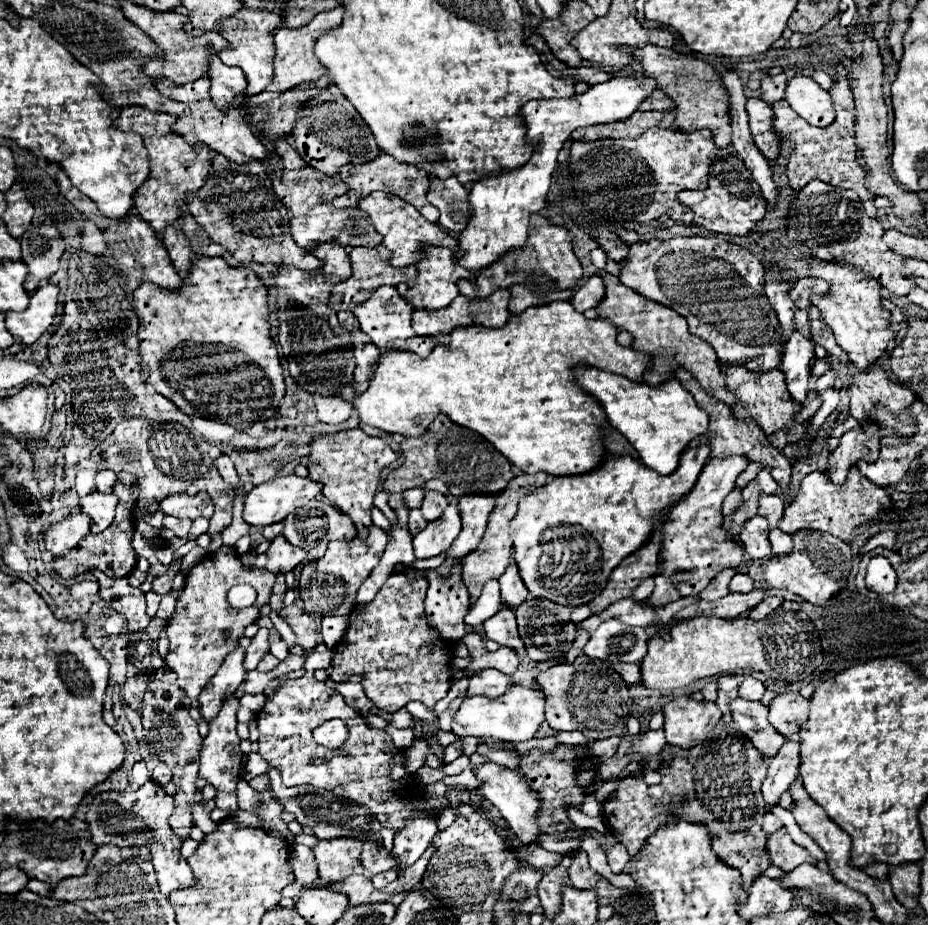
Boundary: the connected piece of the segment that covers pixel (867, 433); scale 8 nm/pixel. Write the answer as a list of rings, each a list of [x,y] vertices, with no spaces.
[[[867,420],[867,424],[859,424],[841,436],[839,446],[829,456],[829,478],[835,484],[843,484],[849,466],[853,466],[857,460],[877,460],[879,450],[881,444],[879,436],[875,436],[875,424],[871,424],[871,420]]]

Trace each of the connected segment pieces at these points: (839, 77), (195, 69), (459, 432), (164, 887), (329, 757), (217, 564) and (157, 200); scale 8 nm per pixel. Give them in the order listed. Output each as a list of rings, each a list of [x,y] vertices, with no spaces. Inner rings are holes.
[[[829,52],[823,56],[825,60],[821,62],[825,70],[829,70],[829,66],[833,68],[833,86],[829,88],[829,94],[833,98],[833,106],[835,106],[835,120],[833,124],[825,126],[825,128],[817,128],[807,124],[807,120],[803,120],[797,112],[791,110],[791,106],[785,100],[779,100],[773,104],[773,130],[775,134],[789,142],[793,146],[793,156],[789,156],[785,174],[789,178],[789,186],[793,190],[803,188],[809,180],[819,178],[827,184],[833,186],[841,186],[841,188],[851,188],[857,194],[861,194],[863,198],[871,198],[871,194],[865,190],[863,186],[863,178],[865,172],[861,170],[859,164],[855,164],[855,150],[853,150],[853,96],[849,90],[849,70],[847,66],[843,66],[843,62],[835,56],[835,52]]]
[[[121,2],[119,8],[123,8],[123,14],[127,16],[127,20],[131,20],[137,28],[141,28],[163,50],[163,58],[151,58],[145,66],[141,66],[143,72],[151,78],[163,76],[173,80],[175,84],[193,82],[201,76],[207,76],[207,56],[227,48],[227,40],[223,40],[217,32],[203,32],[199,36],[185,34],[183,24],[187,24],[187,16],[181,16],[177,12],[155,12],[135,2]]]
[[[437,416],[427,432],[419,438],[405,438],[401,442],[401,452],[405,462],[401,468],[391,470],[383,482],[383,492],[397,494],[407,488],[417,488],[431,478],[443,480],[453,496],[463,494],[495,494],[507,488],[507,482],[515,476],[511,464],[503,454],[499,454],[485,438],[477,432],[453,424],[447,416]]]
[[[145,782],[137,792],[117,792],[107,790],[99,792],[91,802],[87,802],[87,824],[91,832],[91,842],[115,844],[119,848],[147,848],[149,862],[155,866],[159,890],[169,896],[171,890],[191,886],[195,882],[191,874],[191,866],[181,856],[181,840],[169,828],[169,816],[175,810],[175,800],[169,796],[157,782]],[[143,812],[143,814],[141,814]]]
[[[303,676],[297,680],[281,682],[267,702],[257,714],[257,728],[259,728],[259,754],[281,772],[285,786],[299,786],[311,784],[315,788],[331,790],[335,796],[349,798],[361,802],[371,808],[379,822],[391,828],[394,832],[405,826],[405,818],[431,817],[436,819],[434,812],[419,812],[415,805],[408,801],[408,797],[395,792],[399,780],[407,776],[403,762],[403,750],[395,748],[391,736],[385,730],[367,726],[363,716],[351,718],[351,708],[345,704],[343,696],[325,682],[317,682],[313,676]],[[341,718],[349,722],[349,736],[341,748],[325,748],[313,742],[313,728],[323,724],[325,720]]]
[[[221,546],[217,552],[205,556],[187,572],[185,586],[175,604],[175,612],[167,620],[169,654],[165,656],[165,664],[173,672],[177,672],[177,684],[185,690],[185,694],[191,700],[197,700],[201,688],[219,670],[225,656],[237,644],[239,636],[243,636],[245,626],[259,618],[261,606],[269,602],[273,582],[275,574],[271,574],[269,570],[245,568],[239,560],[239,554],[231,546]],[[235,584],[251,584],[257,590],[257,600],[253,606],[243,610],[235,610],[229,606],[227,592]]]
[[[179,134],[169,136],[157,136],[155,140],[145,140],[145,148],[149,152],[149,164],[151,172],[143,186],[133,196],[137,214],[151,224],[151,228],[161,236],[163,228],[167,224],[175,224],[175,220],[181,216],[177,200],[185,198],[185,192],[197,192],[209,170],[211,170],[211,158],[201,158],[201,154],[183,140]]]

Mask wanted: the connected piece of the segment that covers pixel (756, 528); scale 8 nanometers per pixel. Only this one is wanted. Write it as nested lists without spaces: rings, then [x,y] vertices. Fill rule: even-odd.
[[[759,514],[749,518],[743,532],[739,534],[739,542],[745,544],[745,550],[753,560],[769,556],[771,544],[767,544],[767,520],[763,520]]]

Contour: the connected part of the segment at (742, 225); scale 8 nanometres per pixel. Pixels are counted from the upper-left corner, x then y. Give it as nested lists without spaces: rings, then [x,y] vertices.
[[[735,152],[727,154],[721,160],[715,160],[711,164],[707,188],[679,192],[677,200],[693,210],[693,214],[695,214],[693,222],[695,224],[705,226],[707,230],[717,232],[717,234],[737,234],[737,236],[743,236],[767,212],[767,200],[763,198],[763,194],[761,194],[757,182],[753,180],[751,172],[747,170],[743,160]]]

